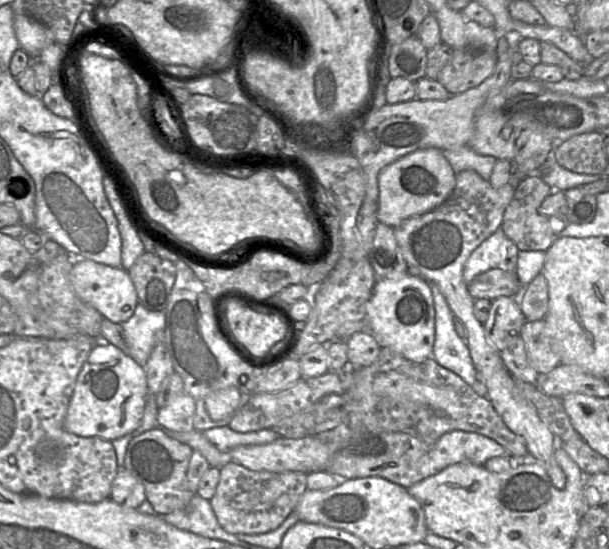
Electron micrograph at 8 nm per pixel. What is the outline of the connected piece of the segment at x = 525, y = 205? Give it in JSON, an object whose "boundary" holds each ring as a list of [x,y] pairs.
{"boundary":[[[517,174],[514,182],[514,197],[504,212],[501,228],[520,251],[547,251],[557,235],[550,226],[549,217],[540,213],[540,206],[553,190],[540,176],[521,177]]]}

